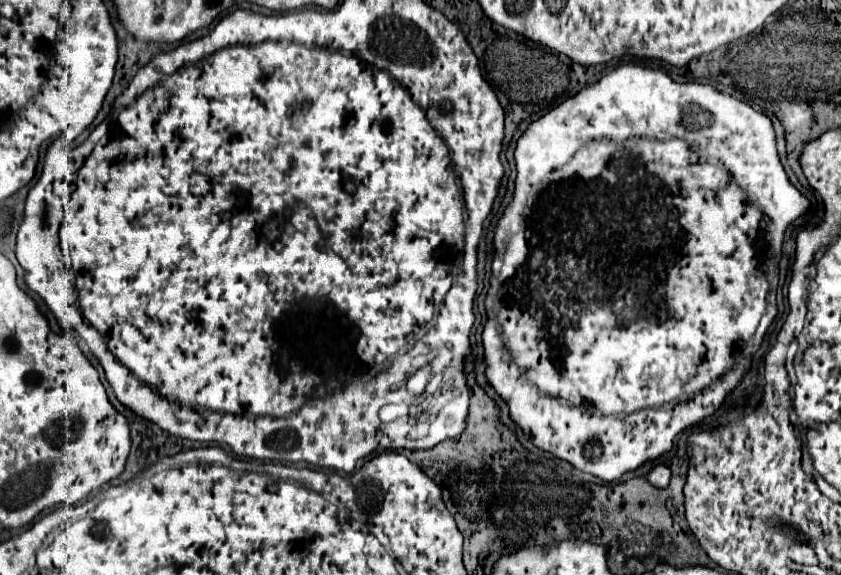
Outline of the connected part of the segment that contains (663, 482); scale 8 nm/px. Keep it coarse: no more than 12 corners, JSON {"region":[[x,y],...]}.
{"region":[[655,465],[647,475],[655,487],[667,487],[671,471]]}

